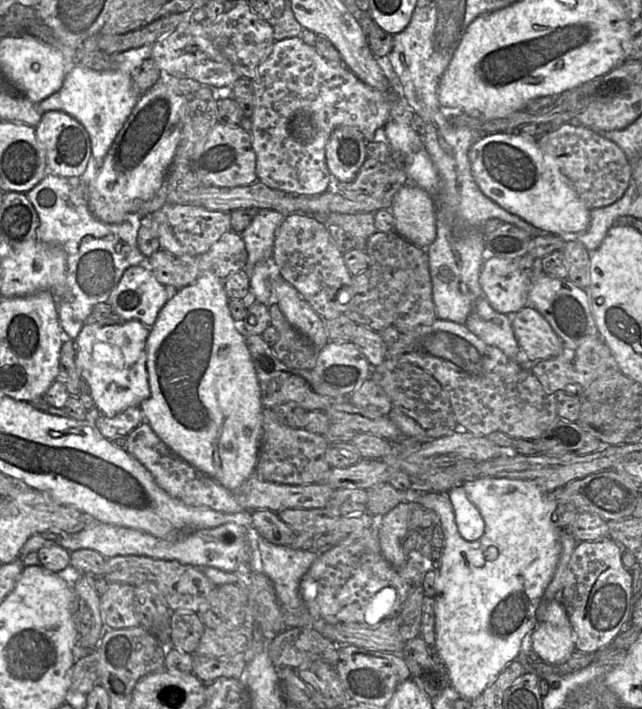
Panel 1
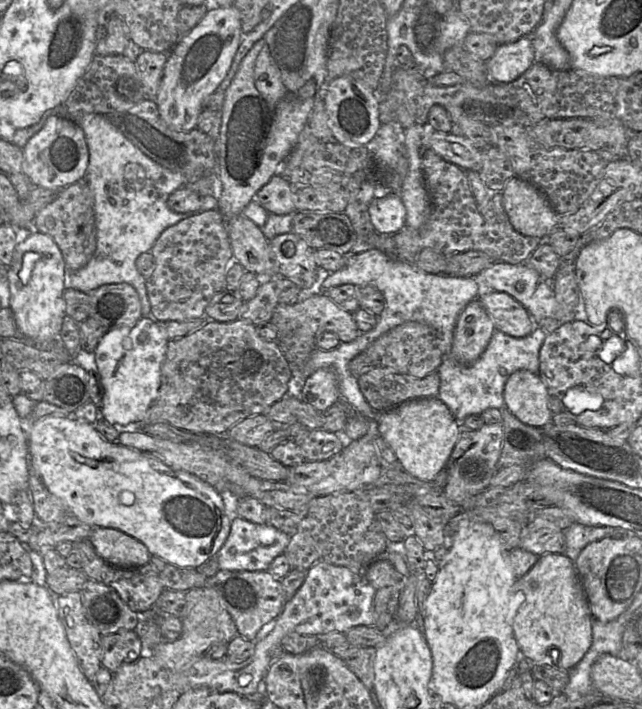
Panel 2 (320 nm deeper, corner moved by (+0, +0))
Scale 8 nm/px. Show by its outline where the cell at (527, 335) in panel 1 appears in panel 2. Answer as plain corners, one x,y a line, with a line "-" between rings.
490,290
478,295
496,330
521,338
529,335
535,323
527,309
507,293

